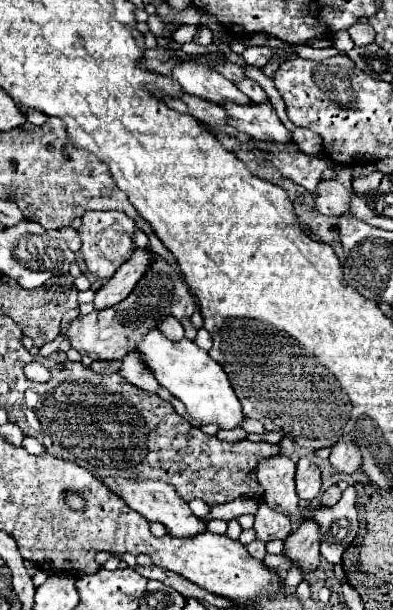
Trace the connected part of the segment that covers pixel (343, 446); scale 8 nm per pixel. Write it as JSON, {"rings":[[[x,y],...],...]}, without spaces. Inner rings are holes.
{"rings":[[[343,434],[341,440],[331,448],[331,456],[329,456],[331,466],[337,472],[357,472],[361,466],[361,452],[359,446],[355,444],[355,440],[349,434]]]}

